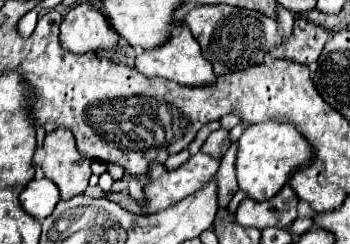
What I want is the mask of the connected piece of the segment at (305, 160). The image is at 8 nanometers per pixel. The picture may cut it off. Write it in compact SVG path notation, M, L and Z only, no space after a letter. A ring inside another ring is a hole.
M261 122L249 126L239 138L237 154L237 180L239 188L253 200L269 200L275 196L291 178L293 172L313 162L313 146L297 128L289 122Z

